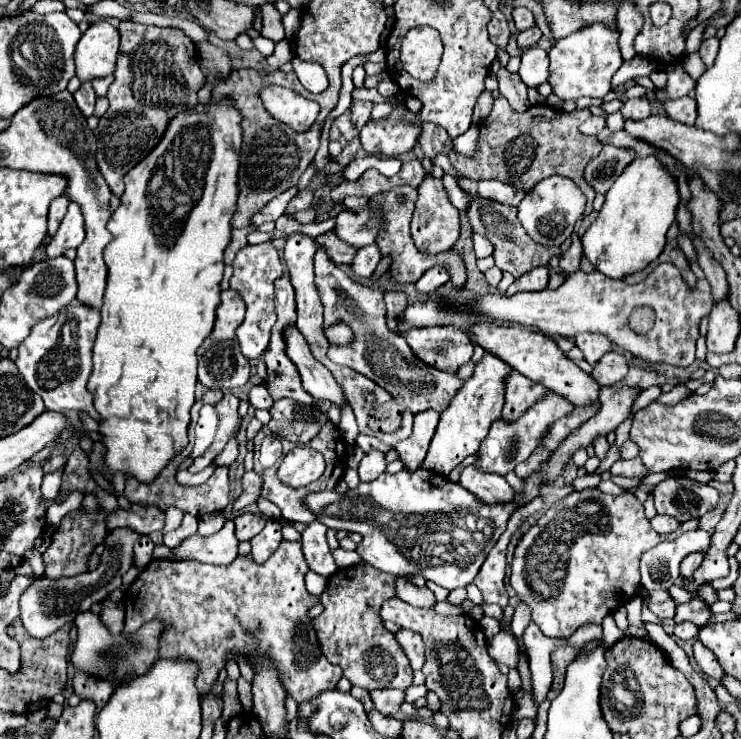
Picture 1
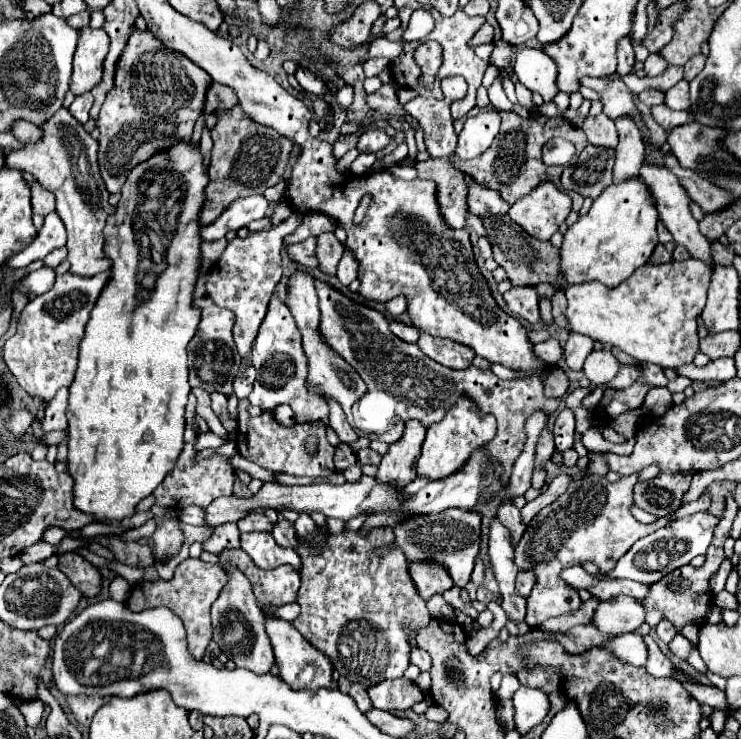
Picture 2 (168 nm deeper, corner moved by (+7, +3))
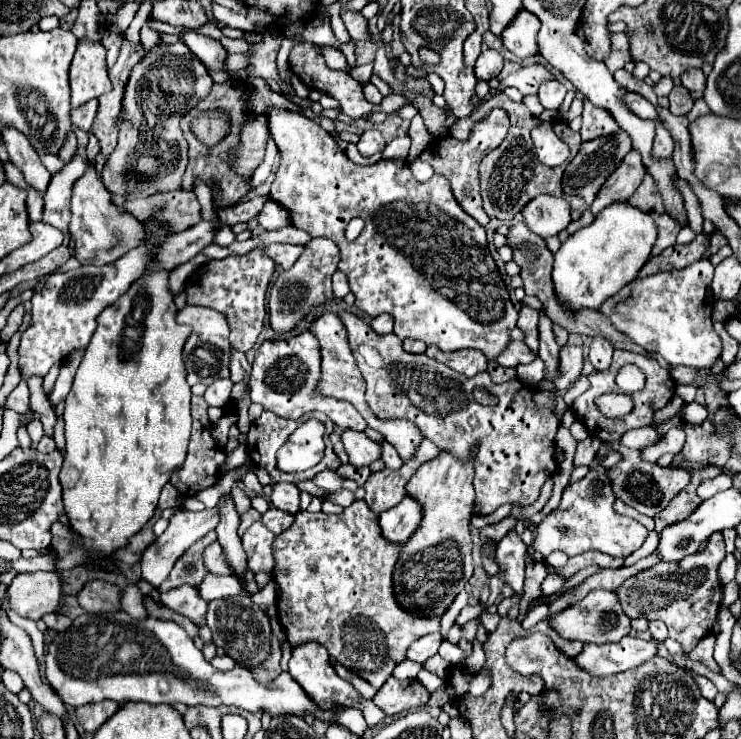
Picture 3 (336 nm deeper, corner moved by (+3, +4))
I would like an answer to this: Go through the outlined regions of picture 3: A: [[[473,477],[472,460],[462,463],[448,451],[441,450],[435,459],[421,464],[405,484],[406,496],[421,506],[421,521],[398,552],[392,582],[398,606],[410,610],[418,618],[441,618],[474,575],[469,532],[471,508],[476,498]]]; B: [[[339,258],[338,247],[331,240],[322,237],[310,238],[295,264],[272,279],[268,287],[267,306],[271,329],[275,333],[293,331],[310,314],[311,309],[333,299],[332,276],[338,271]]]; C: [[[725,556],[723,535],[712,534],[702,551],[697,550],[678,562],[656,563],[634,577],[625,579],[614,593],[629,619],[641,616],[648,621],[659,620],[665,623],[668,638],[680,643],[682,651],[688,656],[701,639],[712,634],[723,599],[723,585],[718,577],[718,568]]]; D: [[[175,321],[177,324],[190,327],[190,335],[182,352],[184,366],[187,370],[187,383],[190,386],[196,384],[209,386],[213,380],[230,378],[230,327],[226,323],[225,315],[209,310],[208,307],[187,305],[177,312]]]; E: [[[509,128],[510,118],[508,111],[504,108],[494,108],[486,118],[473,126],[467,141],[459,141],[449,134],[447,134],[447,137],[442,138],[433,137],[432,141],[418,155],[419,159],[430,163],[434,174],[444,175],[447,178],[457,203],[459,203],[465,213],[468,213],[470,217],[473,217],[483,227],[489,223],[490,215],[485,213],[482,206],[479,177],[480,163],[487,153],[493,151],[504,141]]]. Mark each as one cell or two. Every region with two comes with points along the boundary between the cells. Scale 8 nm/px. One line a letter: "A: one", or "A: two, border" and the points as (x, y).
A: one
B: one
C: one
D: one
E: one

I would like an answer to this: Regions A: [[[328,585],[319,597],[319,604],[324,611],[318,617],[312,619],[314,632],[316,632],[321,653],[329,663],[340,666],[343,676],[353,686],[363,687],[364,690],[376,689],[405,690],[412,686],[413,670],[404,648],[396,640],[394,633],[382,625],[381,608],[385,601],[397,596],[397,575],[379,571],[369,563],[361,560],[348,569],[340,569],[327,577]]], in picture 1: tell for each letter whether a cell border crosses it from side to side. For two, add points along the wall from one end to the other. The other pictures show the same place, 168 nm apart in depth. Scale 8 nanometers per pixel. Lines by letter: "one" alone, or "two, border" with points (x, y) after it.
A: one

